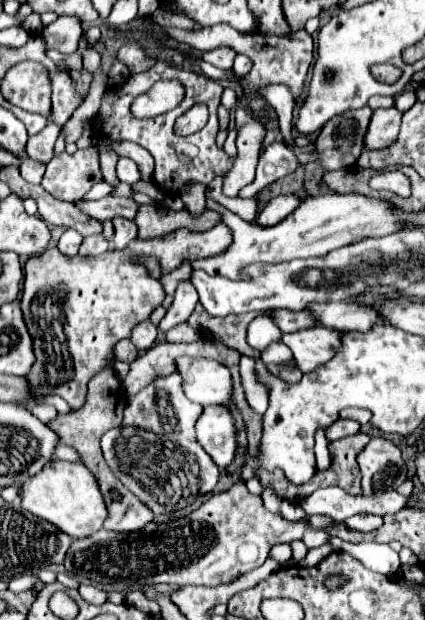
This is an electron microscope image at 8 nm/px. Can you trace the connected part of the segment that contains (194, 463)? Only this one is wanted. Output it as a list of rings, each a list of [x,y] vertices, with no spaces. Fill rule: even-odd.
[[[179,374],[157,378],[151,386],[143,388],[139,394],[129,398],[119,434],[117,430],[109,430],[101,438],[103,456],[109,468],[113,470],[113,474],[123,482],[123,486],[127,486],[135,496],[139,496],[155,516],[171,514],[197,502],[201,496],[213,492],[221,476],[219,468],[215,466],[215,462],[203,450],[203,446],[197,442],[197,436],[195,436],[195,422],[203,414],[203,406],[191,402],[183,394],[181,382],[183,380]]]

